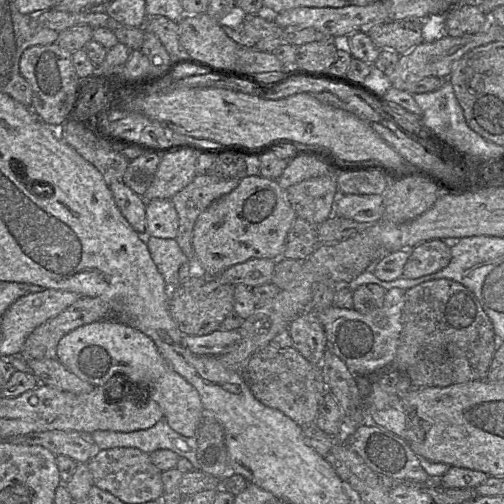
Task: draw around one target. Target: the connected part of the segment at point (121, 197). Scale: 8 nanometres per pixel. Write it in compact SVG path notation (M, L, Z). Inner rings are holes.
M122 181L111 183L109 189L124 218L136 232L145 236L147 202Z

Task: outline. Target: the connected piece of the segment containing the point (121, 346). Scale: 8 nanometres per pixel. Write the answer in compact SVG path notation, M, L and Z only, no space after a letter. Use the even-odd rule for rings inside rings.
M101 319L67 333L56 352L69 371L93 386L104 386L115 374L122 374L141 390L146 387L174 431L185 437L196 435L206 415L199 393L169 366L152 339L140 330L120 321Z

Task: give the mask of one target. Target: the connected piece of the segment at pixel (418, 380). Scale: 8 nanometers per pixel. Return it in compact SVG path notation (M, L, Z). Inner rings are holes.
M443 278L423 282L407 289L401 323L400 344L393 362L388 367L405 373L411 380L412 389L443 388L486 379L495 353L494 327L477 297L464 285Z

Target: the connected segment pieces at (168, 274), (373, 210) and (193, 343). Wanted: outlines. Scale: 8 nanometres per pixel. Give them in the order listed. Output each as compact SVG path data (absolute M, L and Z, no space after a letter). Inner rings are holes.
M145 236L150 255L162 274L167 288L174 288L179 284L179 268L188 258L183 253L175 239L161 239Z
M376 194L339 195L333 215L338 215L357 223L377 223L383 219L383 196Z
M216 330L203 336L184 335L182 338L182 344L192 353L206 356L219 356L239 341L238 330Z

